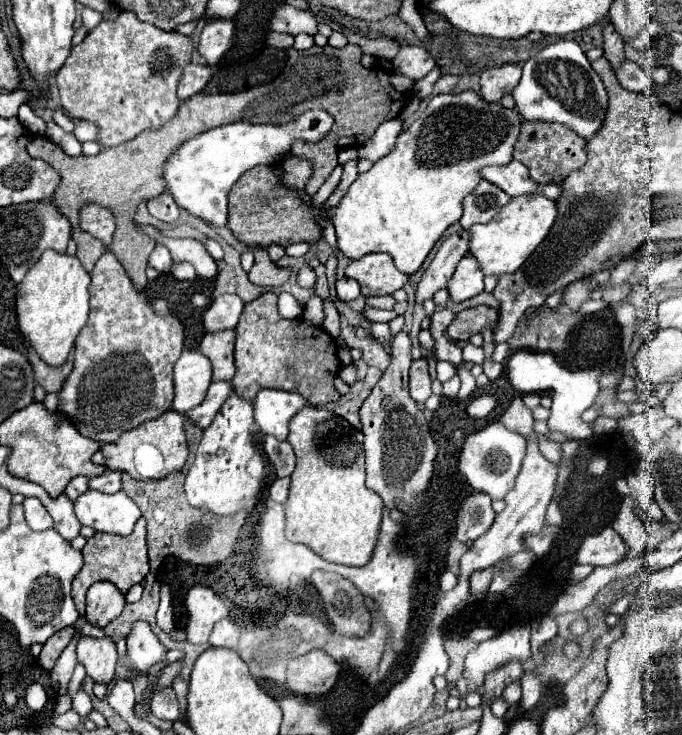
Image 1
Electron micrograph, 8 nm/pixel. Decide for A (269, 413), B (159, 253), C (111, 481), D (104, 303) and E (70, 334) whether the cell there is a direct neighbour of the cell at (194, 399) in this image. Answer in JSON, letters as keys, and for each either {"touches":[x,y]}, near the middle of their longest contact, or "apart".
{"A":"apart","B":"apart","C":"apart","D":{"touches":[173,378]},"E":"apart"}

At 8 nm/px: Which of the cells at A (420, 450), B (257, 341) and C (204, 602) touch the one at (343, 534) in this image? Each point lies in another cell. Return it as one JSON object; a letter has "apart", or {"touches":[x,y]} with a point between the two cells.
{"A":{"touches":[364,467]},"B":{"touches":[313,405]},"C":"apart"}

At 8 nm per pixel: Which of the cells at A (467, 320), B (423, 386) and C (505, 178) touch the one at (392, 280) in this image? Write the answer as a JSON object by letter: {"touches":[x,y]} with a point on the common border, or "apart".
{"A":"apart","B":"apart","C":"apart"}

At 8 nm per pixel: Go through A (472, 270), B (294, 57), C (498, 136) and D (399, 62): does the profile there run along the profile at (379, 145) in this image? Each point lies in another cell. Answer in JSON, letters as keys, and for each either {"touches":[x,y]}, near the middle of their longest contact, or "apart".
{"A":"apart","B":{"touches":[377,129]},"C":{"touches":[391,151]},"D":"apart"}

